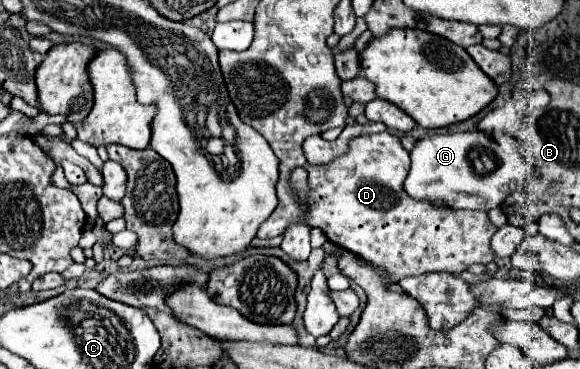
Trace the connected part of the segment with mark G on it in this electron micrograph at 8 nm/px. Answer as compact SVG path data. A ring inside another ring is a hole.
M446 133L420 139L410 151L410 171L404 189L412 199L430 201L450 209L490 211L516 191L518 179L528 177L530 165L518 155L504 151L492 137L472 133Z

